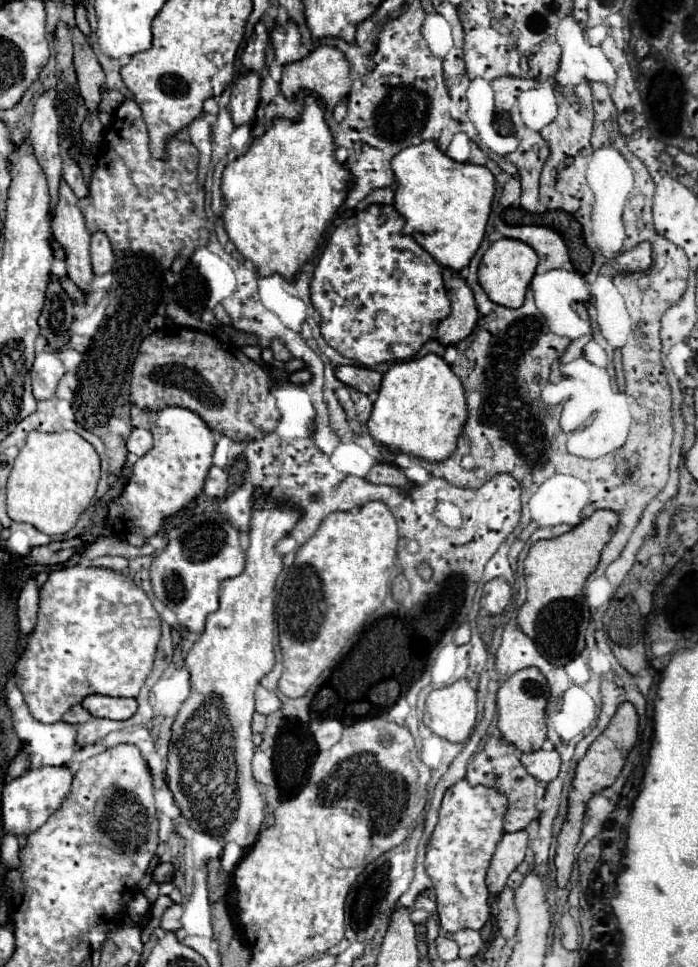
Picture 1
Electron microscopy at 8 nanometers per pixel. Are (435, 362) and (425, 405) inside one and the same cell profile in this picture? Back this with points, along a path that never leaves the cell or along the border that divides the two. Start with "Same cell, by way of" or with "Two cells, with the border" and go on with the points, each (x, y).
Same cell, by way of (424, 373), (426, 393)

